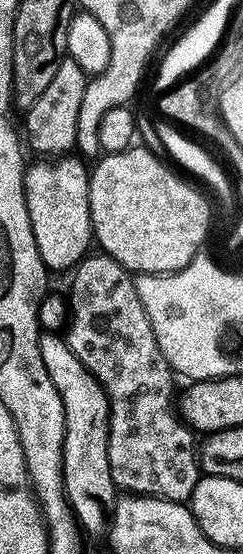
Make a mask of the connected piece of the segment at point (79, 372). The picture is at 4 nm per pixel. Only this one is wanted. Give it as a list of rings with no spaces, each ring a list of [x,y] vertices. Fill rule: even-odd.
[[[42,332],[39,339],[42,360],[53,385],[61,393],[65,405],[67,432],[64,443],[64,479],[68,501],[72,513],[78,520],[84,536],[103,535],[109,531],[109,524],[117,502],[117,488],[113,481],[111,462],[109,461],[109,441],[111,440],[111,402],[103,386],[92,376],[87,367],[81,365],[80,359],[69,349],[66,340],[56,332]]]

